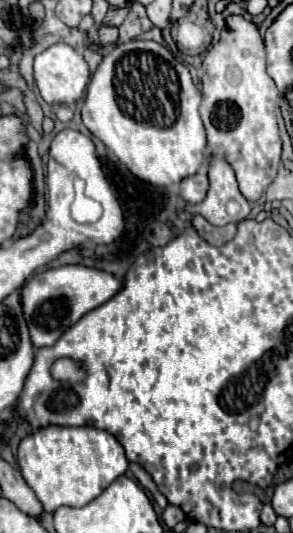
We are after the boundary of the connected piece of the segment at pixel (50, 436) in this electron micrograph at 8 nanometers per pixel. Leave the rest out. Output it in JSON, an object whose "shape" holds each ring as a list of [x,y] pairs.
{"shape":[[[48,425],[26,435],[18,445],[18,467],[30,489],[42,501],[48,513],[62,505],[84,507],[100,495],[116,477],[128,469],[128,459],[122,445],[114,435],[82,425],[82,427],[60,427]]]}

